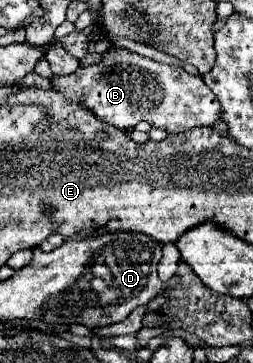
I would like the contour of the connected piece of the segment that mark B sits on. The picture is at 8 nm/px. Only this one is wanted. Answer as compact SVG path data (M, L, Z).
M130 50L106 52L102 62L80 66L74 74L52 80L52 88L60 90L68 100L86 104L108 124L126 130L146 120L152 126L166 128L170 134L178 134L194 126L214 126L222 120L222 108L200 76L188 74L182 66L158 64Z

